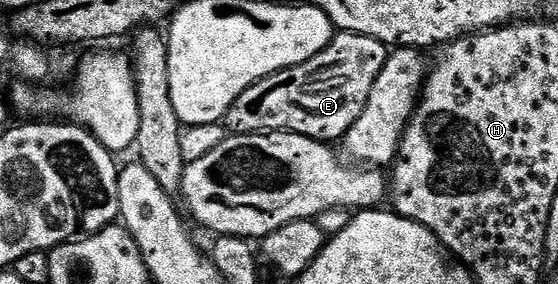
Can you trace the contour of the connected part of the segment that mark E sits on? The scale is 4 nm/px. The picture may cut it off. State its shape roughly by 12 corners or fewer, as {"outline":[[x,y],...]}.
{"outline":[[349,31],[250,85],[233,135],[343,140],[389,54]]}

